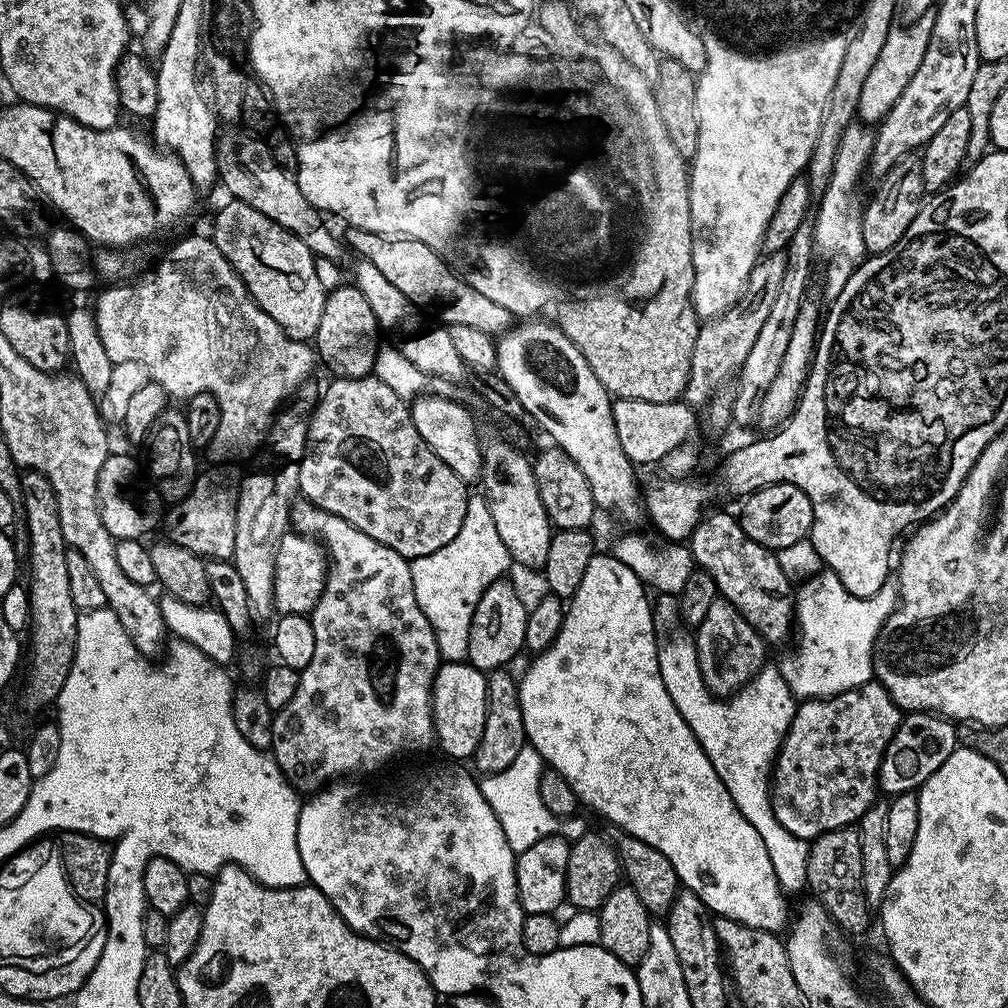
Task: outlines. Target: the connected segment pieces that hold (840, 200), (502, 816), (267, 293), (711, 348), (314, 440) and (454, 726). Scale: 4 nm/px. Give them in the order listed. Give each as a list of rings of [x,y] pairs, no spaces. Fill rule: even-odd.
[[[853,122],[846,130],[846,134],[842,134],[842,142],[838,142],[838,154],[834,160],[834,174],[830,176],[830,182],[823,196],[819,197],[818,207],[814,212],[815,251],[819,255],[821,252],[828,259],[828,265],[824,268],[824,288],[830,295],[837,295],[836,297],[839,297],[849,287],[850,281],[857,275],[861,265],[865,263],[862,204],[861,201],[856,201],[852,195],[860,188],[860,179],[864,176],[864,168],[866,172],[869,167],[873,139],[873,129],[860,122]]]
[[[526,744],[519,751],[518,757],[504,771],[481,779],[480,792],[490,803],[503,832],[508,838],[512,851],[519,854],[529,849],[540,838],[550,835],[561,835],[566,840],[578,840],[588,831],[588,825],[582,816],[560,818],[550,813],[542,803],[540,782],[544,763],[540,752]]]
[[[233,199],[227,203],[212,224],[210,238],[240,275],[254,302],[258,302],[258,306],[266,310],[278,326],[282,326],[285,334],[295,340],[311,341],[322,322],[326,295],[314,270],[316,257],[306,242],[298,242],[290,230],[266,218],[266,214],[260,214],[254,206],[246,206],[246,202]]]
[[[783,251],[769,252],[756,261],[754,270],[748,275],[744,295],[740,303],[728,312],[700,324],[698,338],[694,338],[694,354],[690,354],[690,374],[684,388],[682,400],[691,406],[707,405],[721,391],[723,384],[740,371],[746,362],[746,354],[754,347],[770,309],[774,306],[778,289],[788,273],[790,261]]]
[[[375,374],[356,380],[333,379],[333,384],[320,396],[316,409],[310,412],[308,441],[300,459],[299,495],[324,511],[352,523],[362,534],[370,534],[378,542],[398,550],[409,562],[420,556],[442,550],[446,542],[454,542],[454,534],[462,530],[469,485],[418,434],[407,399],[390,390]]]
[[[444,662],[436,672],[432,683],[432,725],[436,728],[438,748],[456,760],[475,757],[478,742],[482,742],[482,730],[488,713],[488,678],[479,668],[467,662]]]

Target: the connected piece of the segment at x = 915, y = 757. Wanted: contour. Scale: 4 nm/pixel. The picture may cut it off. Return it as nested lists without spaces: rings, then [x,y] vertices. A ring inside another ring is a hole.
[[[908,712],[901,719],[900,729],[897,730],[880,763],[880,771],[878,773],[879,791],[881,793],[888,792],[884,794],[916,792],[936,773],[938,766],[942,766],[942,762],[946,762],[946,758],[950,758],[950,754],[954,754],[954,750],[957,747],[958,728],[948,717],[937,716],[934,712]]]

